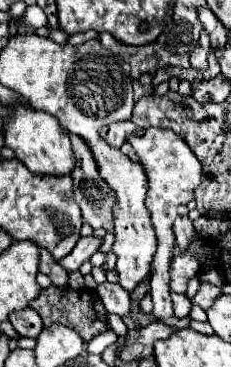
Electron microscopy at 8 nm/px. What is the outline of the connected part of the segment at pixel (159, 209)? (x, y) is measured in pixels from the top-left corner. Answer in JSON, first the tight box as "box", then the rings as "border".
{"box":[128,129,202,329],"border":[[[146,129],[142,137],[130,135],[128,141],[132,143],[136,155],[140,157],[140,163],[146,171],[148,177],[148,197],[146,197],[146,207],[152,215],[152,225],[156,231],[156,239],[158,239],[158,249],[152,261],[152,275],[150,275],[150,293],[152,293],[152,301],[154,301],[154,309],[152,313],[162,319],[164,323],[176,327],[176,329],[186,329],[190,325],[190,317],[184,319],[176,319],[174,311],[172,311],[172,299],[170,299],[170,261],[174,255],[174,219],[176,219],[176,209],[182,203],[188,203],[194,199],[194,189],[200,185],[200,177],[202,177],[202,165],[196,159],[196,155],[190,151],[190,147],[186,145],[184,139],[180,139],[176,133],[172,133],[170,129]]]}

